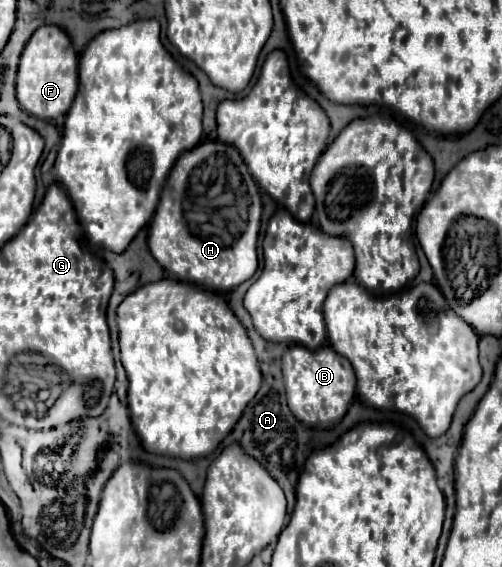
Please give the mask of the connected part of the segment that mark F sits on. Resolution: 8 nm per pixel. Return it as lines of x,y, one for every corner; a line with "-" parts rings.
56,25
38,27
32,33
20,57
16,77
16,99
20,107
38,119
54,121
68,113
74,101
76,87
78,87
78,57
76,51
72,49
68,35

